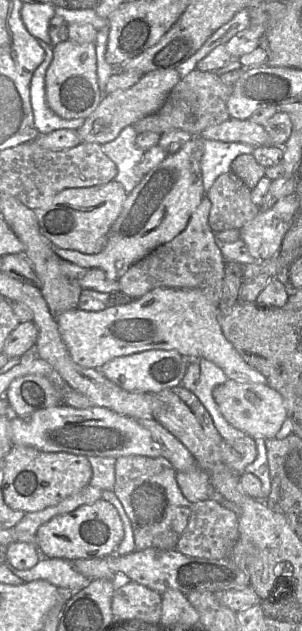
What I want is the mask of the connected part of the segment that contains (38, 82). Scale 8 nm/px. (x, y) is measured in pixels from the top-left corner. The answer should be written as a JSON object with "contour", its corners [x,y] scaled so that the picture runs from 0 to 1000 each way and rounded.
{"contour":[[[136,62],[126,65],[149,79],[149,94],[113,113],[99,135],[116,200],[132,212],[156,212],[195,204],[258,206],[275,200],[281,187],[212,189],[179,179],[156,165],[149,122],[175,92],[175,71],[156,70]]]}

